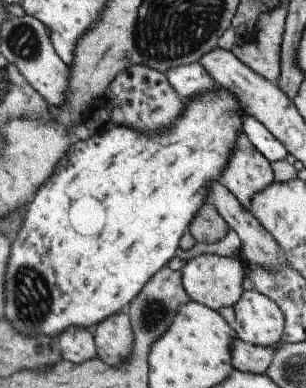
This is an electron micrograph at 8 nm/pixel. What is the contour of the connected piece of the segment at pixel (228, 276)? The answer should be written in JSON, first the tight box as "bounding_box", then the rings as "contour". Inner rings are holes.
{"bounding_box":[182,254,247,310],"contour":[[[202,254],[187,260],[182,270],[182,284],[192,302],[207,306],[212,310],[224,307],[233,307],[244,294],[242,286],[247,274],[243,270],[238,258],[232,256],[219,256],[215,254]]]}

